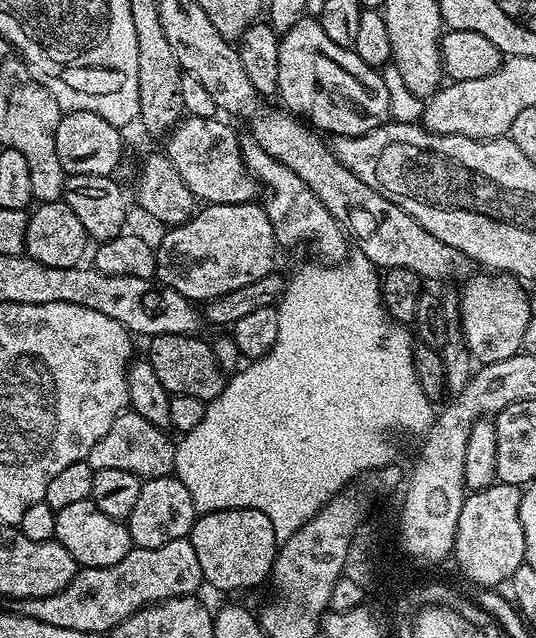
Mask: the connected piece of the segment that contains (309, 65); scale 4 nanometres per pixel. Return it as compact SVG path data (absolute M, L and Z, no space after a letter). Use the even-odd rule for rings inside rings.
M302 17L281 36L279 45L279 85L277 95L292 114L308 121L318 132L334 135L362 135L379 125L390 122L387 85L383 85L381 71L367 65L348 47L335 45L327 33L323 33L316 18Z

